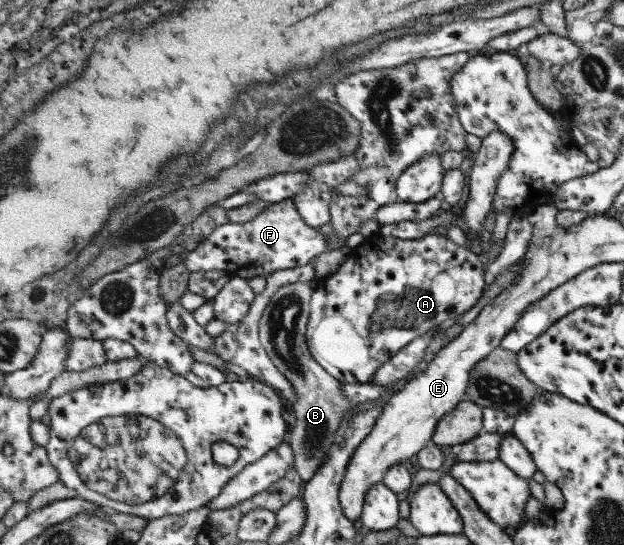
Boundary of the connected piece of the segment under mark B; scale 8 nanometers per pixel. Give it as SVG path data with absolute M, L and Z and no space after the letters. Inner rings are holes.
M295 282L280 288L267 306L259 326L263 348L296 387L298 400L290 406L292 423L288 444L294 450L295 466L305 482L324 466L332 444L336 442L336 431L340 430L340 423L348 416L365 410L368 405L354 404L348 400L344 394L344 384L332 376L311 353L307 335L315 289L308 282Z

